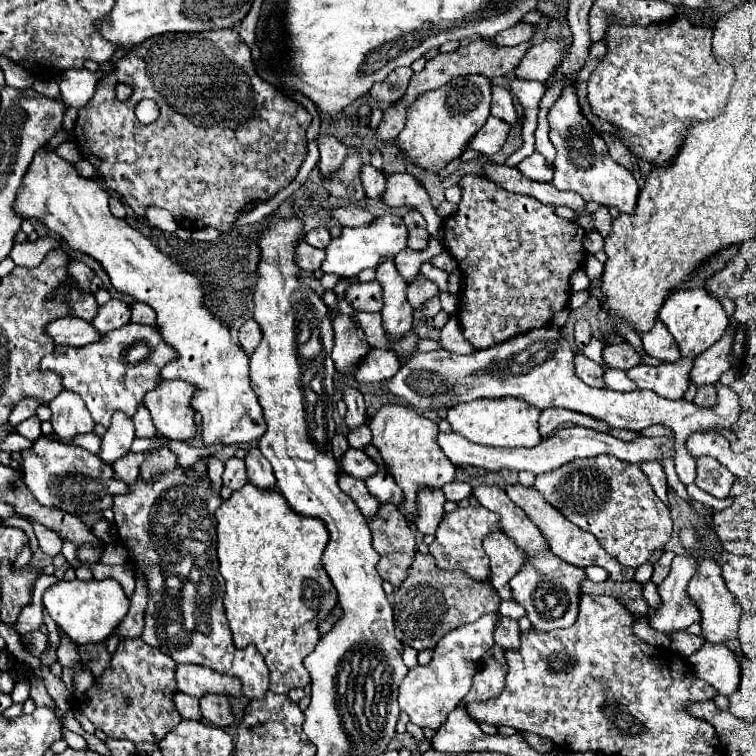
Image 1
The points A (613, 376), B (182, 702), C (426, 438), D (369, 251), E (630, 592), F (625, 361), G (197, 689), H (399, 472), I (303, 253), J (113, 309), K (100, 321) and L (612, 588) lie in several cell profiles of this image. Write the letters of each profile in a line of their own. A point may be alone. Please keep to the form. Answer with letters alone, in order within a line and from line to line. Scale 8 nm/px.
A
B
C H
D
E L
F
G
I
J K

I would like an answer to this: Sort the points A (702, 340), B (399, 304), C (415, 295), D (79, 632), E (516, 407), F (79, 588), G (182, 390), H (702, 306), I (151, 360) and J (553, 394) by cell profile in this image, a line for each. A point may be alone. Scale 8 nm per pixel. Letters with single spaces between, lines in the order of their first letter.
A H
B
C
D F
E
G
I
J

